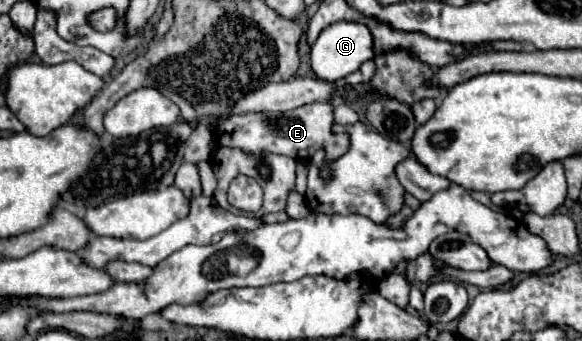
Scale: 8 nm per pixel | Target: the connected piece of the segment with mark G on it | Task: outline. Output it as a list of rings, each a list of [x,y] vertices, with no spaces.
[[[336,22],[334,26],[322,30],[316,44],[312,46],[310,58],[312,58],[312,70],[320,80],[338,82],[348,74],[356,72],[362,66],[362,62],[374,58],[370,30],[364,24],[356,24],[356,22]]]

